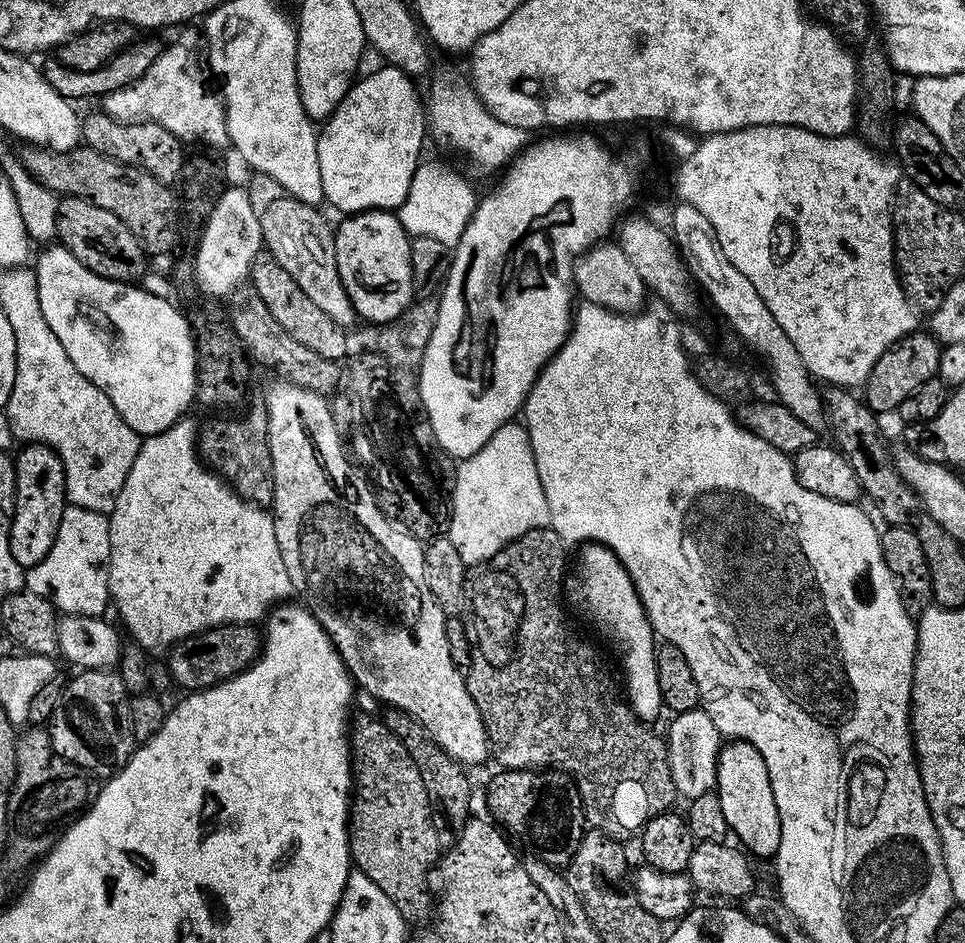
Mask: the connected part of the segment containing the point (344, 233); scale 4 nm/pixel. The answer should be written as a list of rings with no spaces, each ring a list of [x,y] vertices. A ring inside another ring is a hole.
[[[373,210],[370,212],[358,212],[355,214],[348,214],[343,217],[344,220],[339,225],[335,225],[334,231],[336,237],[334,238],[334,254],[336,255],[336,261],[338,262],[338,274],[342,278],[342,286],[346,290],[346,294],[350,298],[350,302],[354,306],[357,317],[361,321],[369,320],[374,326],[381,326],[388,324],[390,321],[398,318],[414,300],[414,289],[412,287],[412,267],[410,266],[410,246],[412,241],[410,234],[402,226],[399,215],[392,210]]]

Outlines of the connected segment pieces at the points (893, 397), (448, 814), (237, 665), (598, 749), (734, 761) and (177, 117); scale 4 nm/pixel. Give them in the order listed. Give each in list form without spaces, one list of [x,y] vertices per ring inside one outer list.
[[[913,330],[908,335],[903,336],[898,342],[894,342],[874,362],[874,370],[866,377],[862,385],[862,399],[873,412],[883,414],[883,412],[895,413],[922,382],[933,379],[940,371],[940,349],[942,347],[939,340],[927,331]]]
[[[388,708],[383,713],[384,725],[406,746],[410,758],[414,758],[414,766],[418,766],[418,774],[422,774],[422,786],[426,786],[426,794],[432,807],[432,821],[441,834],[458,834],[470,819],[468,811],[472,808],[472,784],[468,781],[465,765],[459,764],[428,737],[424,727],[413,716],[399,712],[396,708]]]
[[[222,624],[218,628],[208,628],[205,632],[180,641],[166,656],[170,674],[181,689],[188,688],[184,690],[212,688],[234,678],[256,663],[260,655],[262,636],[256,630],[250,624]]]
[[[551,526],[546,528],[535,528],[530,530],[526,534],[522,534],[517,538],[517,540],[511,540],[507,546],[502,549],[498,554],[494,554],[489,562],[492,563],[492,568],[488,568],[488,572],[484,572],[484,576],[480,576],[480,584],[476,584],[476,606],[474,608],[480,608],[480,645],[479,648],[484,648],[484,656],[480,656],[480,660],[472,660],[476,664],[476,672],[466,672],[466,683],[468,686],[468,693],[470,698],[474,698],[474,706],[478,706],[478,714],[482,714],[482,722],[484,723],[484,729],[488,735],[488,747],[490,749],[491,759],[497,760],[500,763],[499,767],[501,769],[507,770],[509,768],[535,768],[537,770],[548,770],[556,769],[562,772],[568,773],[572,777],[572,780],[576,784],[576,789],[580,795],[580,801],[584,804],[584,819],[586,821],[587,827],[589,829],[595,830],[597,832],[604,832],[606,835],[613,838],[625,838],[624,836],[635,837],[639,833],[640,829],[644,827],[645,822],[647,822],[651,816],[657,816],[660,812],[667,812],[673,807],[672,800],[677,799],[676,787],[674,786],[674,778],[670,778],[670,768],[668,766],[668,746],[663,735],[655,736],[651,732],[649,725],[645,721],[638,719],[632,712],[632,707],[629,706],[627,699],[623,695],[620,696],[616,693],[616,684],[612,681],[612,676],[610,673],[604,669],[604,664],[600,661],[600,656],[596,653],[596,648],[588,640],[580,640],[580,636],[567,624],[568,616],[564,613],[564,608],[560,605],[560,588],[562,592],[562,585],[566,580],[566,571],[564,572],[564,551],[566,551],[566,545],[563,540],[561,540],[560,535],[552,529]]]
[[[734,740],[721,747],[720,757],[716,759],[714,791],[722,802],[722,814],[726,814],[731,835],[737,836],[745,849],[768,848],[769,853],[776,853],[782,838],[778,806],[774,806],[774,790],[770,786],[766,762],[762,762],[762,754],[758,754],[754,746],[750,746],[745,740]]]
[[[172,44],[163,49],[160,57],[142,74],[138,83],[131,88],[114,90],[103,97],[102,108],[116,120],[139,122],[155,120],[158,126],[170,130],[181,142],[197,140],[200,146],[209,149],[228,148],[228,127],[224,117],[224,105],[221,97],[208,89],[204,81],[205,69],[196,61],[196,52],[188,44]]]

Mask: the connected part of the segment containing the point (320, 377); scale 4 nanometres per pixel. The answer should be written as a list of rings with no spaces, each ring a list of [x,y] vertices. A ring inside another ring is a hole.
[[[250,284],[238,288],[236,298],[238,300],[228,305],[226,315],[231,328],[242,341],[246,353],[264,360],[266,367],[278,371],[282,380],[288,384],[302,386],[303,389],[318,393],[325,398],[339,389],[342,366],[337,361],[327,359],[304,343],[298,342],[288,331],[283,330],[269,307],[262,302],[261,296]]]

